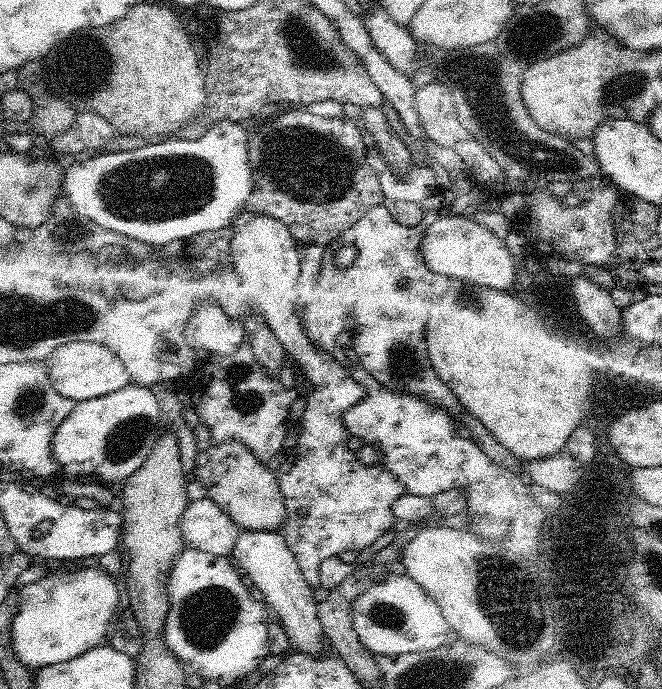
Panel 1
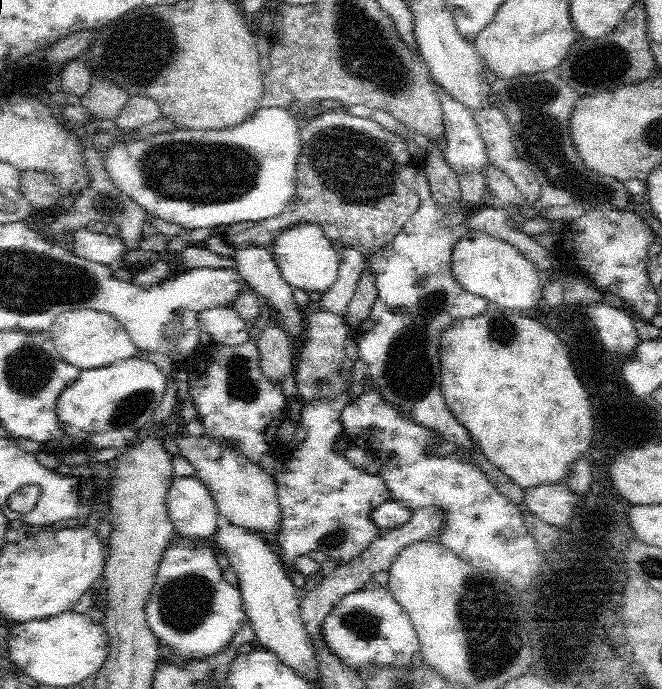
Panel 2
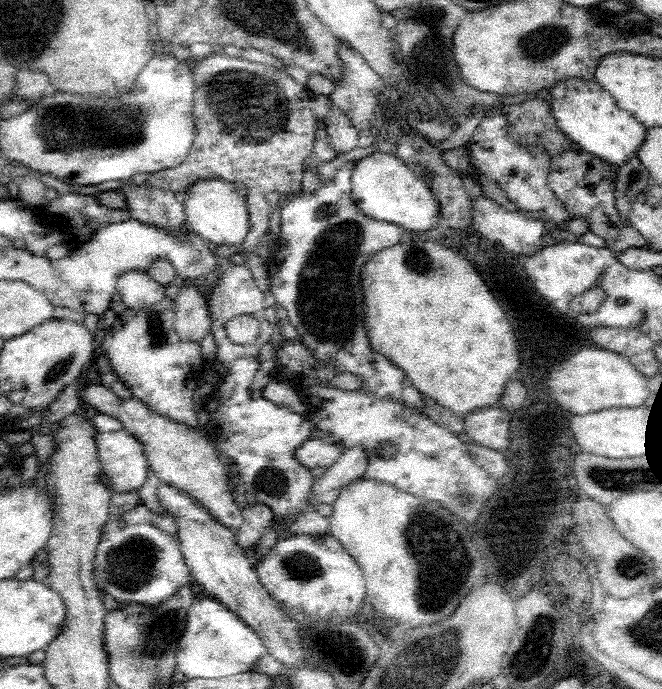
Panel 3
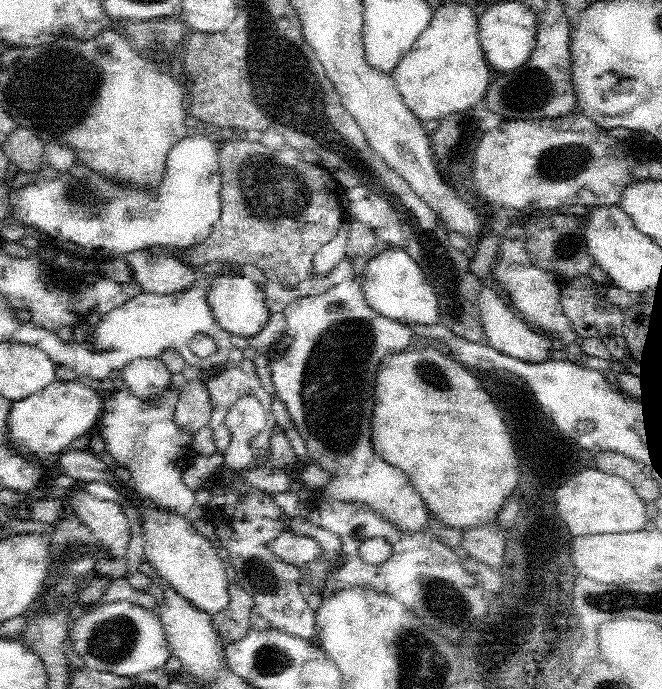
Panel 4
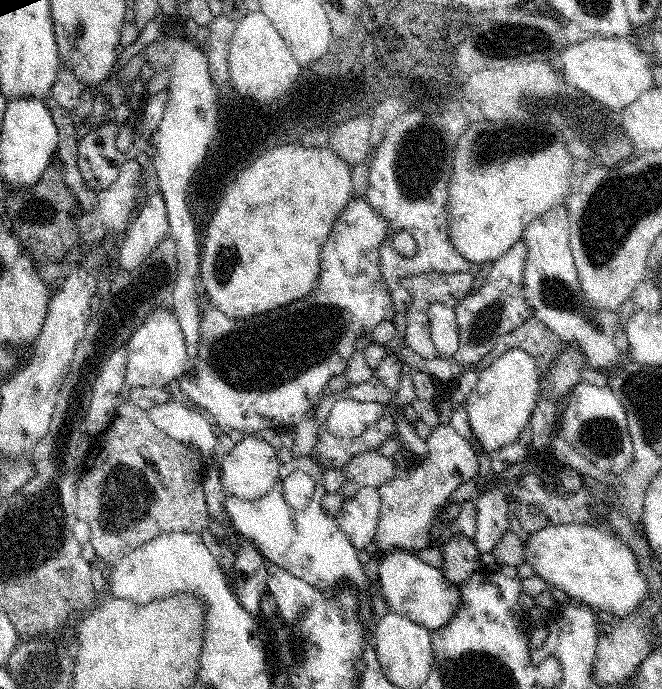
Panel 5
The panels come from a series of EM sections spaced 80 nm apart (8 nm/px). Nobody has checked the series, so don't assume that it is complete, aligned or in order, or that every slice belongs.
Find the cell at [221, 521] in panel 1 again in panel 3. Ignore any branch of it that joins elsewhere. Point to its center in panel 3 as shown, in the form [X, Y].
[125, 467]

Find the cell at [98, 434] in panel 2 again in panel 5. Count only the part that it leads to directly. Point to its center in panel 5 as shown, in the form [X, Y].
[425, 594]

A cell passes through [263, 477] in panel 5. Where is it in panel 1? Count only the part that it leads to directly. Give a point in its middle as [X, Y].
[261, 250]

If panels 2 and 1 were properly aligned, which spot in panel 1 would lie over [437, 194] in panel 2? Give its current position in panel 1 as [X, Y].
[393, 182]

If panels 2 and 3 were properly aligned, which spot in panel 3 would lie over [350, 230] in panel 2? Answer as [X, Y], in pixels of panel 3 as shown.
[252, 172]

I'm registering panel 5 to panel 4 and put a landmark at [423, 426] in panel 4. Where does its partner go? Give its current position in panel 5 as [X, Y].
[270, 258]

